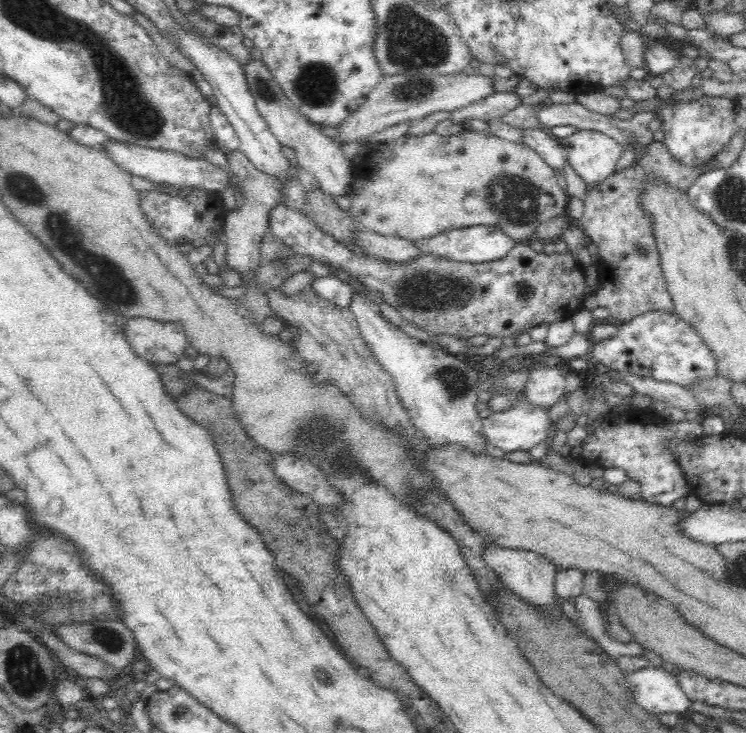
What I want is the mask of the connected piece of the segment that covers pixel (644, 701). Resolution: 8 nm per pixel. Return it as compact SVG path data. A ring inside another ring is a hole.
M650 665L640 670L626 673L625 678L627 679L627 687L631 692L631 696L644 711L654 715L672 713L686 716L690 713L692 701L682 692L676 677L665 669Z

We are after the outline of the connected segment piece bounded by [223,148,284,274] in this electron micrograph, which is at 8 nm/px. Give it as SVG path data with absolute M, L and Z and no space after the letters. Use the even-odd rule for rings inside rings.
M223 150L228 158L228 171L236 174L243 184L244 202L241 208L228 210L224 216L225 226L223 234L226 235L226 266L234 272L246 274L257 270L262 262L259 248L264 236L270 235L271 227L268 221L270 208L280 204L282 205L282 181L277 176L271 176L266 172L259 172L258 168L252 165L252 162L238 150Z

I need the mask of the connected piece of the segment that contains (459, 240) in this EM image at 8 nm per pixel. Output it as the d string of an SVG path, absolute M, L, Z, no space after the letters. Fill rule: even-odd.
M494 226L451 229L426 240L425 249L439 257L458 262L481 263L498 260L518 244Z

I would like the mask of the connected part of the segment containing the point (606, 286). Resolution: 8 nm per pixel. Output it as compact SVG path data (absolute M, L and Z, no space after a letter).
M652 142L636 166L601 180L592 190L586 190L586 194L578 192L584 196L580 228L588 243L598 247L600 262L606 265L609 276L593 295L585 296L582 308L593 311L598 306L604 306L610 310L609 315L614 320L624 323L652 310L676 313L660 266L660 253L654 237L654 217L640 207L640 194L652 179L661 179L669 188L686 192L702 171L702 167L683 166L670 155L663 142Z

